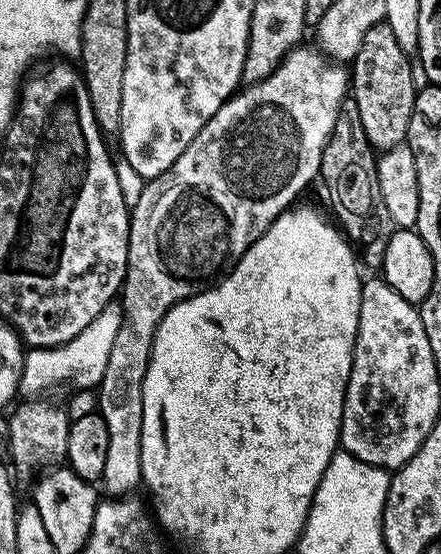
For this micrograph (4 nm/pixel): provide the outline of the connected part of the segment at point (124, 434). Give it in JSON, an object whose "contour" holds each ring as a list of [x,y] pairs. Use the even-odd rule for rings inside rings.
{"contour":[[[301,44],[286,55],[280,67],[274,72],[270,72],[270,76],[266,76],[266,80],[245,85],[231,98],[226,99],[222,108],[218,108],[218,112],[214,112],[214,116],[210,116],[210,120],[204,125],[202,132],[198,132],[198,136],[194,136],[194,140],[190,140],[186,152],[182,152],[182,156],[178,156],[178,160],[174,160],[174,164],[170,164],[170,168],[166,172],[162,172],[157,178],[150,178],[145,181],[142,196],[138,196],[138,204],[131,207],[130,210],[128,267],[122,287],[124,320],[118,328],[118,336],[114,336],[114,344],[110,347],[110,360],[106,360],[106,372],[98,387],[98,393],[100,393],[98,413],[102,416],[102,420],[106,420],[106,432],[110,432],[110,445],[106,451],[106,468],[102,468],[102,476],[100,477],[105,495],[131,495],[135,491],[132,489],[136,485],[139,487],[142,482],[142,384],[146,380],[146,368],[150,364],[150,352],[152,351],[152,341],[156,335],[157,323],[162,320],[162,316],[166,316],[166,312],[170,308],[174,308],[174,304],[202,293],[208,287],[216,285],[224,275],[230,273],[236,267],[239,258],[260,239],[262,232],[266,232],[270,228],[270,224],[274,224],[276,217],[289,209],[299,199],[296,197],[312,181],[314,183],[317,181],[322,164],[322,152],[326,148],[326,140],[330,140],[334,120],[338,120],[338,108],[342,108],[342,104],[345,98],[349,97],[349,94],[349,71],[343,65],[329,60],[319,49],[313,48],[311,50],[308,44]]]}

